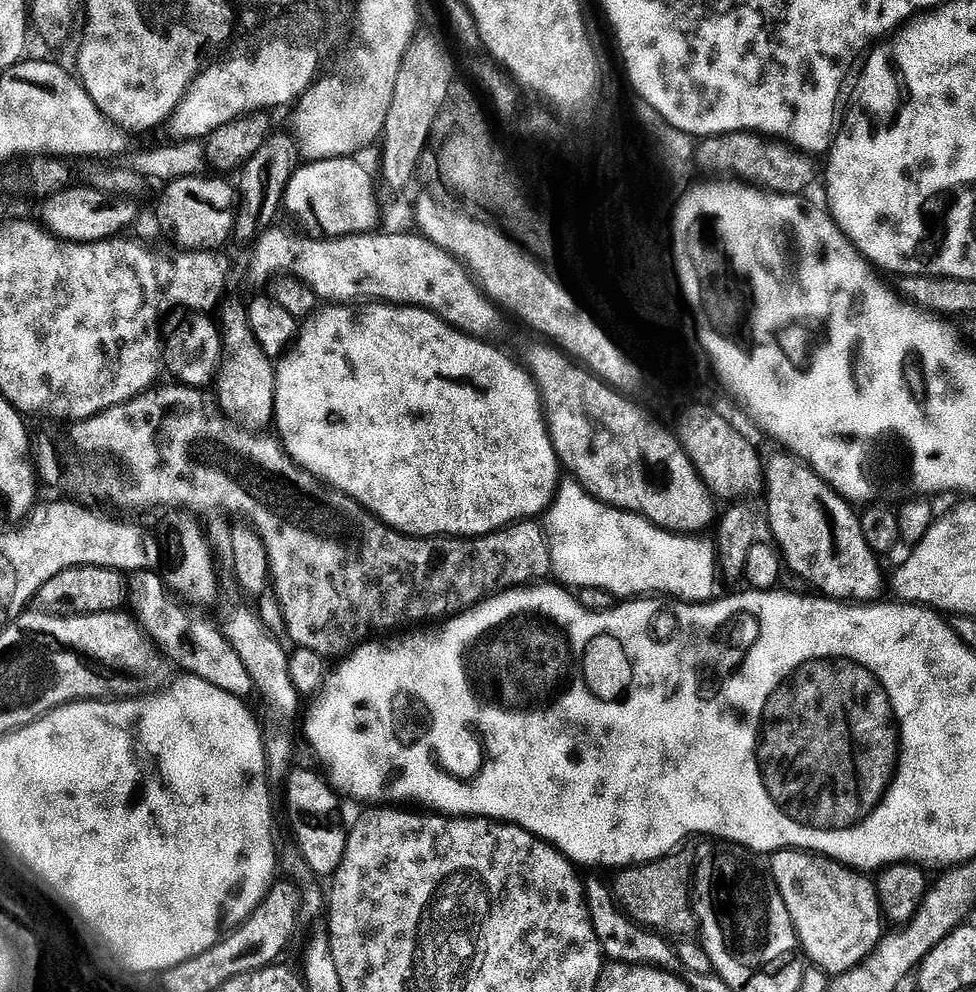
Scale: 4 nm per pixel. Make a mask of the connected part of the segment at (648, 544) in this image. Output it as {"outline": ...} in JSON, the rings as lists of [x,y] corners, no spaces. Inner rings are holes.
{"outline":[[[574,478],[561,483],[552,507],[543,517],[542,527],[552,559],[551,575],[569,589],[597,588],[617,598],[648,598],[653,594],[663,594],[690,604],[707,604],[717,595],[717,545],[711,539],[700,540],[704,538],[668,532],[657,524],[651,524],[644,516],[635,516],[632,512],[603,504]]]}

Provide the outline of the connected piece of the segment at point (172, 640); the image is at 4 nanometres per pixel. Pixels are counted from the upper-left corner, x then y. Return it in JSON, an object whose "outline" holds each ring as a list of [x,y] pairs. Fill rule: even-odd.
{"outline":[[[152,571],[135,573],[127,581],[126,600],[129,605],[132,603],[133,613],[131,612],[131,615],[156,651],[169,665],[177,664],[181,673],[202,678],[210,682],[210,686],[218,686],[241,698],[252,696],[254,687],[250,674],[247,673],[242,658],[235,652],[234,646],[231,645],[223,631],[219,627],[211,628],[208,624],[195,628],[191,618],[175,604],[177,601],[170,595],[169,585],[165,579],[163,577],[161,579],[158,573]]]}

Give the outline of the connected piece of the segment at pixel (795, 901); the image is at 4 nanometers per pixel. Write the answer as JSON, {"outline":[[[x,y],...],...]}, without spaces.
{"outline":[[[803,850],[774,852],[771,853],[770,860],[772,860],[770,876],[786,902],[786,910],[796,928],[799,947],[809,961],[813,960],[811,963],[817,969],[823,969],[828,974],[848,972],[852,968],[860,967],[873,952],[877,951],[882,940],[882,936],[880,937],[881,901],[877,896],[877,885],[864,877],[867,875],[836,860],[829,860],[826,856]]]}

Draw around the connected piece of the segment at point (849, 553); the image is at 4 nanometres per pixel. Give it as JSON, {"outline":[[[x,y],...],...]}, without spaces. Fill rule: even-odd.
{"outline":[[[780,454],[777,460],[767,461],[766,464],[766,495],[768,494],[768,524],[772,527],[772,536],[775,543],[778,545],[779,551],[782,553],[783,563],[793,573],[793,577],[804,580],[810,585],[817,593],[823,594],[825,597],[838,600],[841,602],[876,602],[881,599],[880,591],[884,588],[884,576],[880,573],[881,561],[878,559],[872,547],[866,542],[866,538],[863,534],[863,526],[861,524],[861,517],[852,513],[853,505],[849,501],[845,500],[839,492],[833,490],[832,485],[828,484],[821,476],[812,471],[807,464],[793,458],[788,454]]]}

